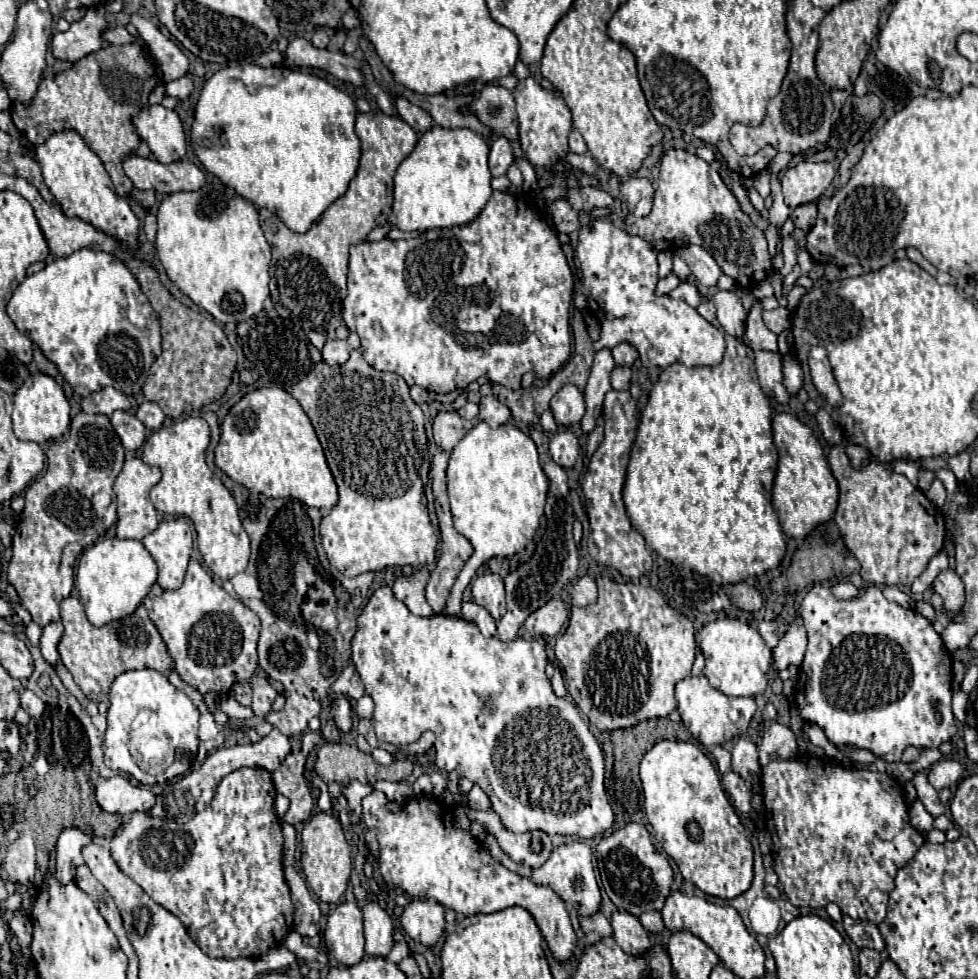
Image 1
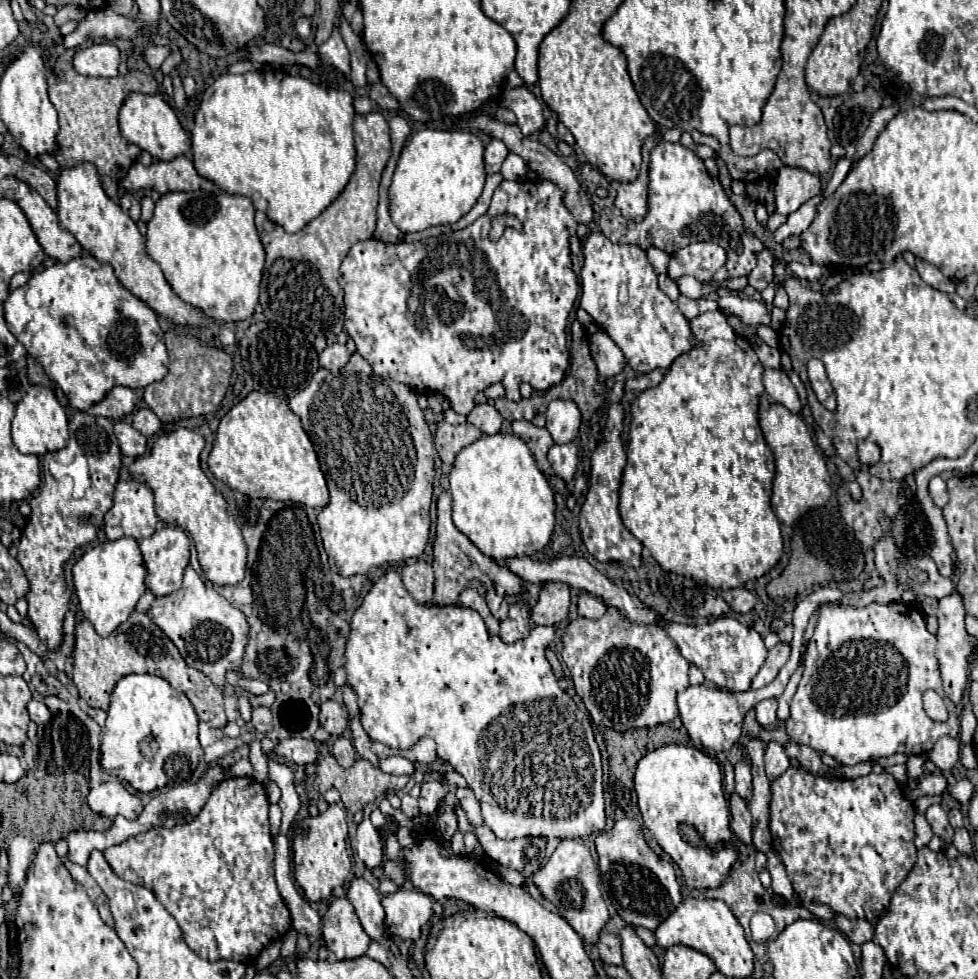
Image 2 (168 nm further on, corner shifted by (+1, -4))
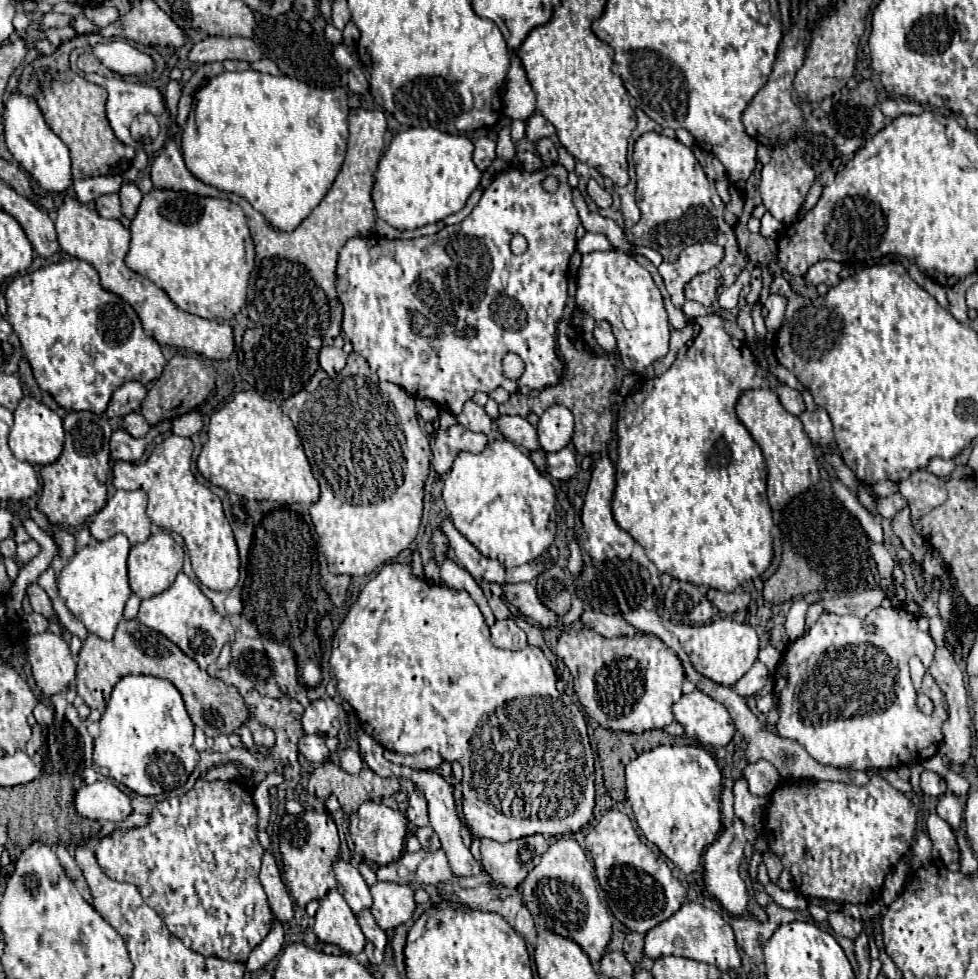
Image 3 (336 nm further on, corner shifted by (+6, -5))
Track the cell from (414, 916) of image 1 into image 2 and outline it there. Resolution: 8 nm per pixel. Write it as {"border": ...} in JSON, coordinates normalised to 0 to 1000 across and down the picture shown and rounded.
{"border":[[[408,907],[402,913],[390,917],[394,927],[394,946],[400,956],[410,956],[412,960],[426,960],[430,948],[441,940],[441,915],[428,909],[412,909]]]}

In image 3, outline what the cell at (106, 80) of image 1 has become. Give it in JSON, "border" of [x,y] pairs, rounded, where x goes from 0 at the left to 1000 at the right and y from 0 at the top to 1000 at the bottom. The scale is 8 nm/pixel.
{"border":[[[78,38],[74,42],[63,44],[53,56],[41,56],[31,68],[31,81],[29,81],[29,66],[25,68],[22,81],[18,85],[18,93],[33,97],[51,132],[67,146],[72,152],[74,162],[74,183],[92,183],[98,179],[125,179],[133,171],[137,162],[137,152],[127,148],[119,142],[117,134],[112,132],[110,120],[108,120],[108,93],[102,87],[96,87],[88,83],[86,79],[78,77],[70,66],[70,56],[76,48],[80,48],[80,42],[88,42],[90,38]]]}

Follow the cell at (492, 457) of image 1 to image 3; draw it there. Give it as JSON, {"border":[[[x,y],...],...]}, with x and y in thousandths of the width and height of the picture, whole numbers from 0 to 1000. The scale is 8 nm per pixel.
{"border":[[[507,448],[495,457],[491,463],[472,461],[466,465],[462,481],[454,491],[452,502],[456,520],[460,522],[460,530],[464,538],[497,569],[509,571],[515,579],[528,579],[534,575],[542,575],[560,563],[562,555],[569,546],[569,506],[564,493],[552,485],[546,477],[542,465],[528,457],[519,448]]]}

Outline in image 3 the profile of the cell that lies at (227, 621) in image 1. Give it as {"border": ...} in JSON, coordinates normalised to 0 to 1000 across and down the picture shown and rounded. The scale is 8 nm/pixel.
{"border":[[[184,585],[180,589],[180,593],[176,596],[174,602],[166,604],[153,612],[147,612],[143,616],[143,624],[141,624],[139,632],[143,636],[147,636],[149,640],[172,651],[176,657],[180,657],[194,673],[198,673],[204,679],[207,685],[211,685],[213,679],[221,677],[225,663],[231,657],[235,657],[235,659],[239,657],[237,636],[219,622],[217,614],[188,585]]]}

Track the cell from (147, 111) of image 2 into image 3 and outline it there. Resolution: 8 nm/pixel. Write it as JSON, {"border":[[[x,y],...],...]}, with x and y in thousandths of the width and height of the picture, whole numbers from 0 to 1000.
{"border":[[[76,68],[76,70],[78,70],[78,75],[82,75],[86,81],[108,89],[108,93],[110,93],[108,117],[110,117],[110,124],[112,124],[112,130],[115,130],[117,138],[119,138],[125,146],[129,146],[129,148],[133,148],[133,150],[139,152],[139,144],[137,144],[135,138],[133,138],[133,126],[137,124],[139,117],[155,115],[157,120],[162,120],[162,124],[164,124],[164,128],[166,128],[166,130],[164,130],[164,138],[162,138],[162,142],[157,144],[157,154],[164,154],[164,152],[168,150],[170,136],[172,136],[172,111],[170,111],[168,101],[166,101],[164,93],[162,93],[160,89],[153,89],[153,87],[145,85],[133,85],[133,83],[129,83],[125,81],[125,79],[104,79],[104,77],[98,77],[98,75],[84,75],[84,73],[80,73],[80,68]]]}

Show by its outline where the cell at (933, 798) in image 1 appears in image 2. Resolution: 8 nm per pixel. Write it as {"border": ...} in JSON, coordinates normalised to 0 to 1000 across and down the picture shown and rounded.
{"border":[[[950,823],[948,827],[948,840],[952,842],[954,850],[970,864],[972,862],[972,856],[974,856],[974,846],[970,842],[970,836],[968,836],[968,829],[962,825],[962,823]]]}

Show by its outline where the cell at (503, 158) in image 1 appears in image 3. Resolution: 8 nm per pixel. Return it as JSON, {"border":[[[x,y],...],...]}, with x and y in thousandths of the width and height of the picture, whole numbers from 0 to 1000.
{"border":[[[491,140],[487,144],[487,152],[485,152],[485,166],[491,175],[497,175],[503,164],[507,162],[507,146],[499,140]]]}

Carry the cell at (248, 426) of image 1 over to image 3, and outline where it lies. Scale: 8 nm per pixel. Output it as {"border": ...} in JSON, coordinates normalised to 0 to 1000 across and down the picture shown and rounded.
{"border":[[[258,399],[243,401],[229,418],[221,420],[215,426],[213,453],[207,457],[207,463],[202,467],[202,481],[215,493],[219,493],[235,504],[241,504],[249,510],[319,516],[327,508],[325,493],[323,493],[319,479],[317,479],[317,473],[311,465],[303,436],[299,434],[294,424],[290,424],[290,420],[280,410],[274,410]]]}

